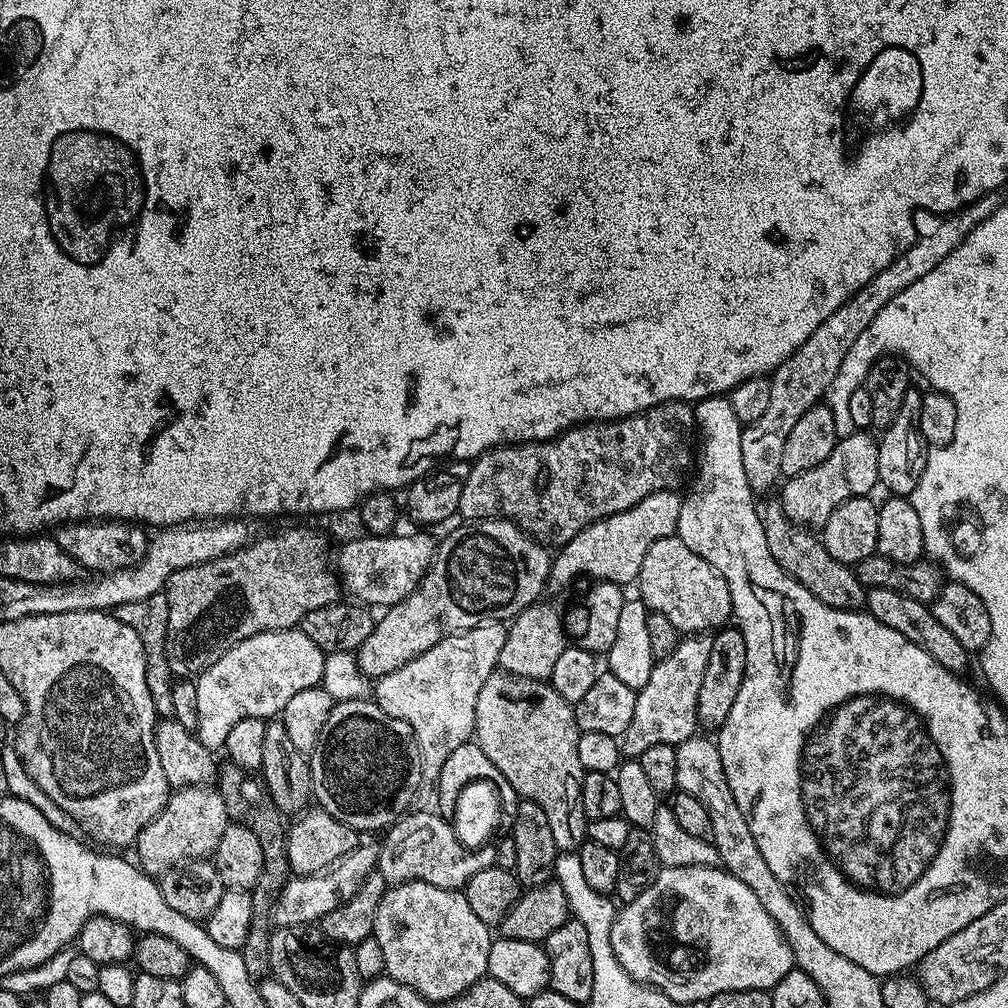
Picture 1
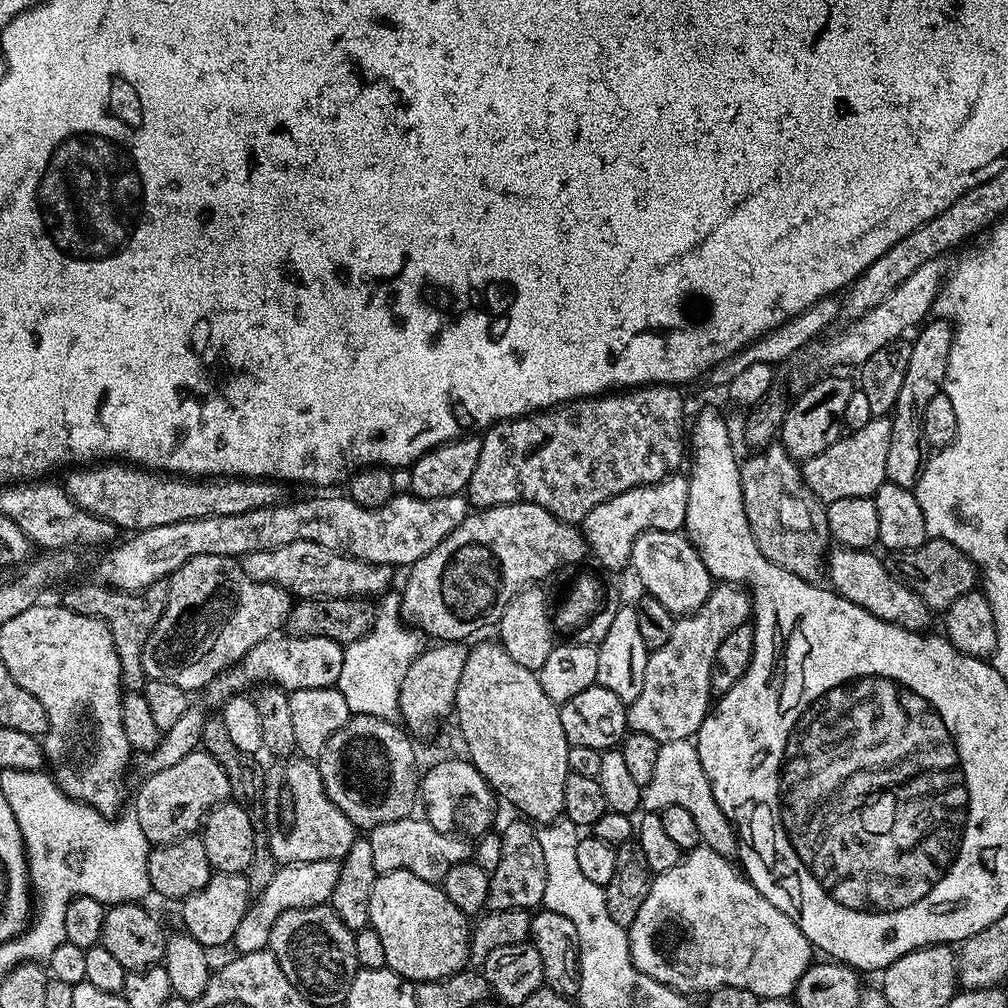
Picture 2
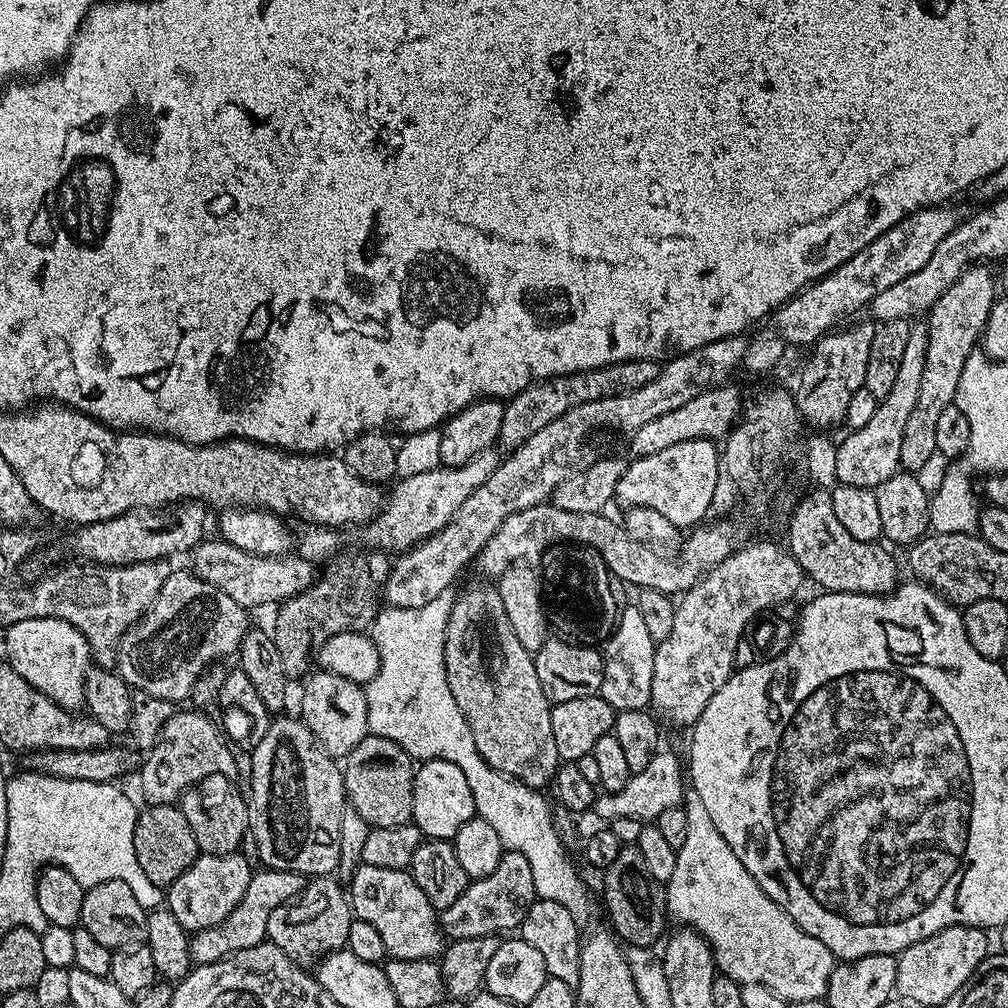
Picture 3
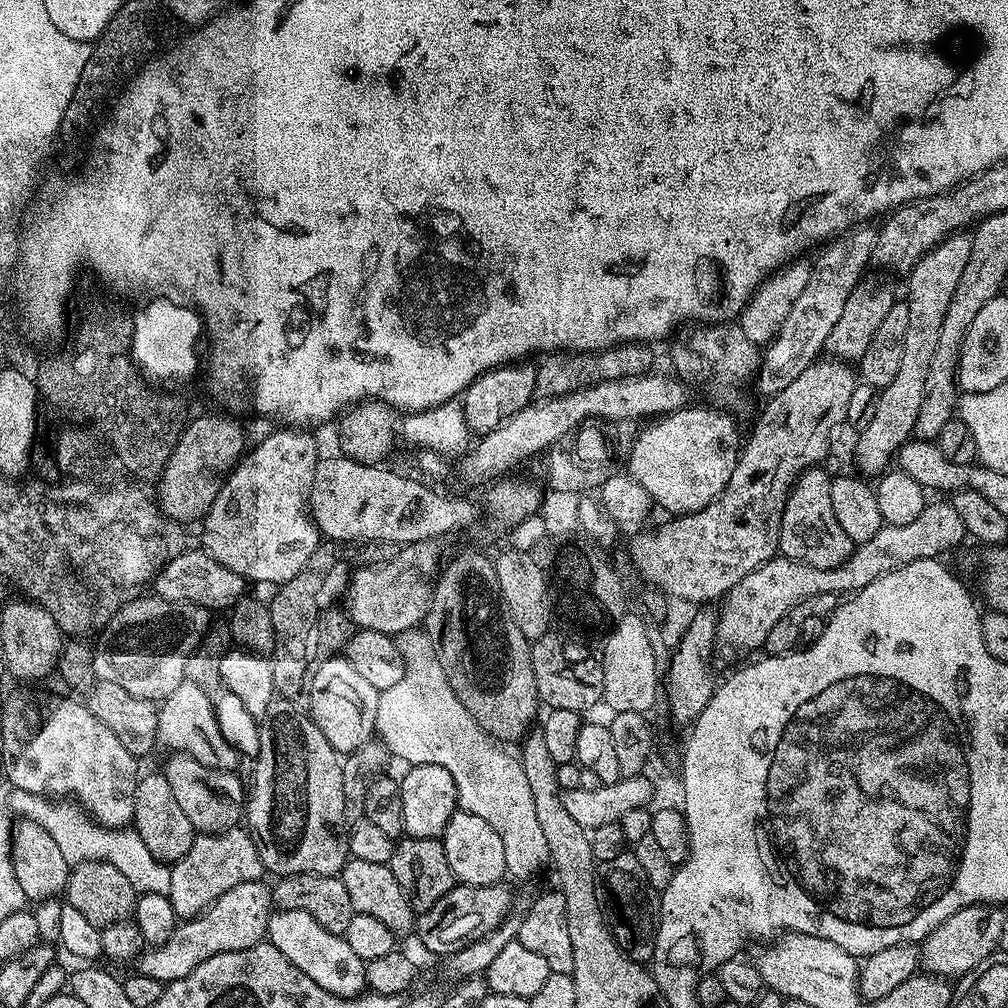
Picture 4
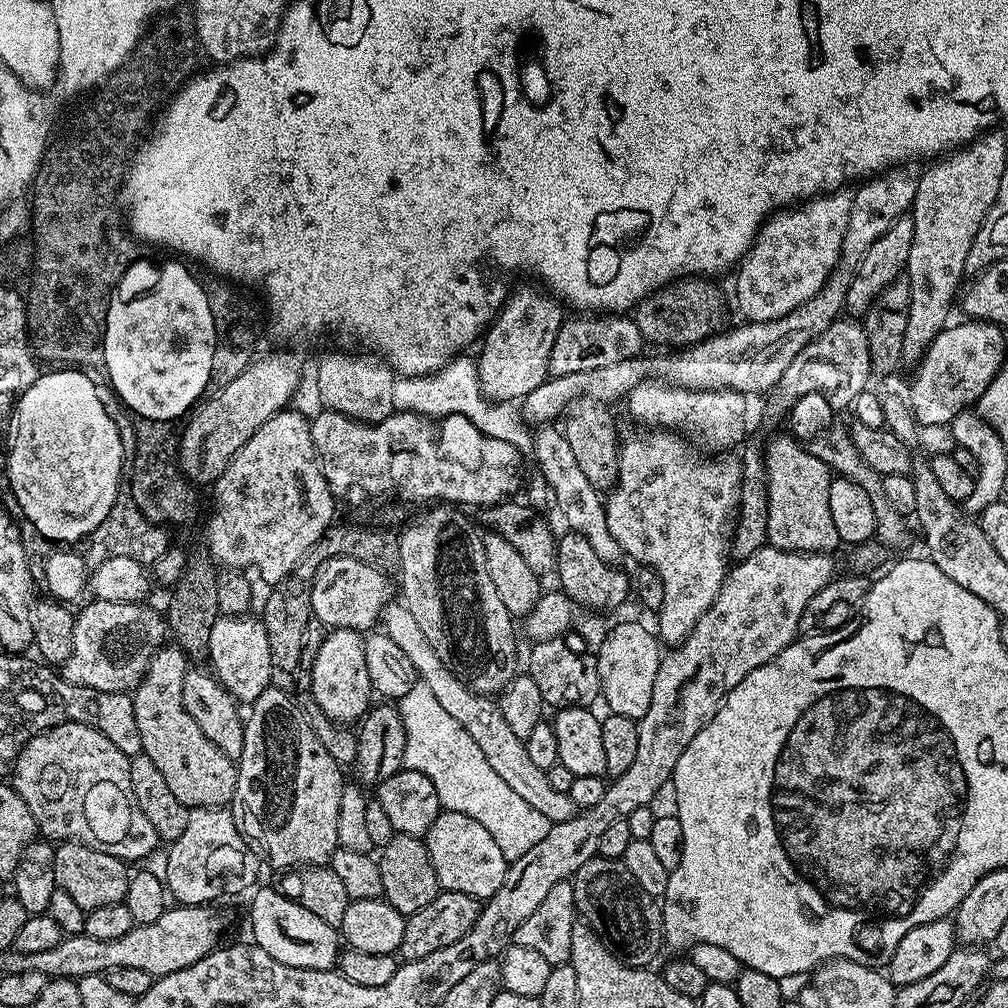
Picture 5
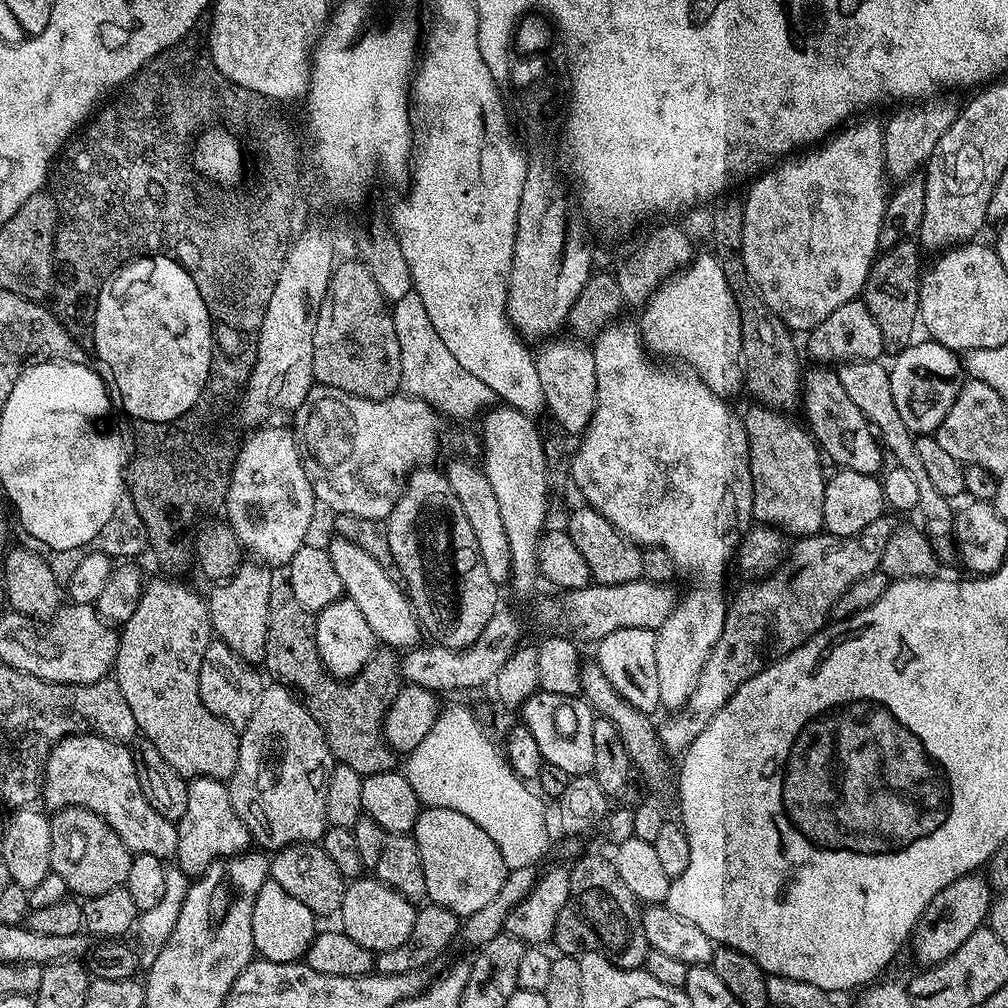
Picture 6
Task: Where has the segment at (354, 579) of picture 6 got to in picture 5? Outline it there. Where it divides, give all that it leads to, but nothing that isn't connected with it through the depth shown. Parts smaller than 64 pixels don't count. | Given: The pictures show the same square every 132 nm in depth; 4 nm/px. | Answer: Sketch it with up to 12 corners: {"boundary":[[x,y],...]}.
{"boundary":[[405,604],[382,631],[498,778],[552,824],[578,806],[502,718],[450,671]]}

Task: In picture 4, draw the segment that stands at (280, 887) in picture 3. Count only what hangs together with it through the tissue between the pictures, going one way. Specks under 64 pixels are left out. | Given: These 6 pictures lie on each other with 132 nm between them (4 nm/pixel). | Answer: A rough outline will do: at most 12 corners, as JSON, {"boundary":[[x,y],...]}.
{"boundary":[[263,879],[226,890],[145,947],[135,971],[171,982],[261,943],[274,908]]}

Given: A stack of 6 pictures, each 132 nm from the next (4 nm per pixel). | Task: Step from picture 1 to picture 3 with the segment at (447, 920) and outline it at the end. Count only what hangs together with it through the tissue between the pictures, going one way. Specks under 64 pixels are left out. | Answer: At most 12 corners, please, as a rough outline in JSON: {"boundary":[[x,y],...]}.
{"boundary":[[361,863],[355,919],[391,959],[446,947],[437,909],[411,871]]}

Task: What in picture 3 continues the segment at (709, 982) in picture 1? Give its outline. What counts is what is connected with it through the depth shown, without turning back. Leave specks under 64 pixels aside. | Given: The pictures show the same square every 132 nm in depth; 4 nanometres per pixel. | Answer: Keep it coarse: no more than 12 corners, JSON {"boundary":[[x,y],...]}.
{"boundary":[[688,790],[668,914],[723,975],[786,1001],[834,957],[758,886]]}

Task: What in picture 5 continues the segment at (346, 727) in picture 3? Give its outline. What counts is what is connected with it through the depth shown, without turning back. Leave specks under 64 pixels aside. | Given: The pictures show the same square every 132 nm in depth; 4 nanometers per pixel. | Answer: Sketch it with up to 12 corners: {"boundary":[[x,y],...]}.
{"boundary":[[333,628],[312,660],[311,703],[355,725],[374,700],[364,636]]}

